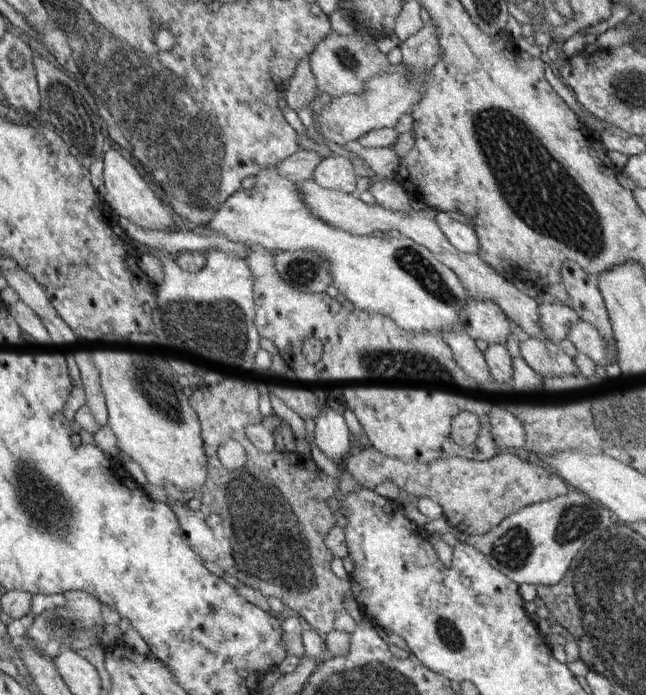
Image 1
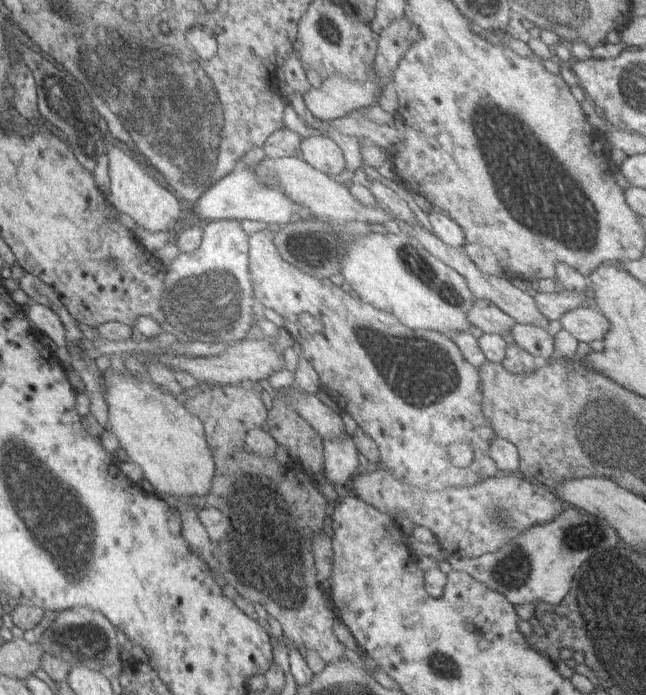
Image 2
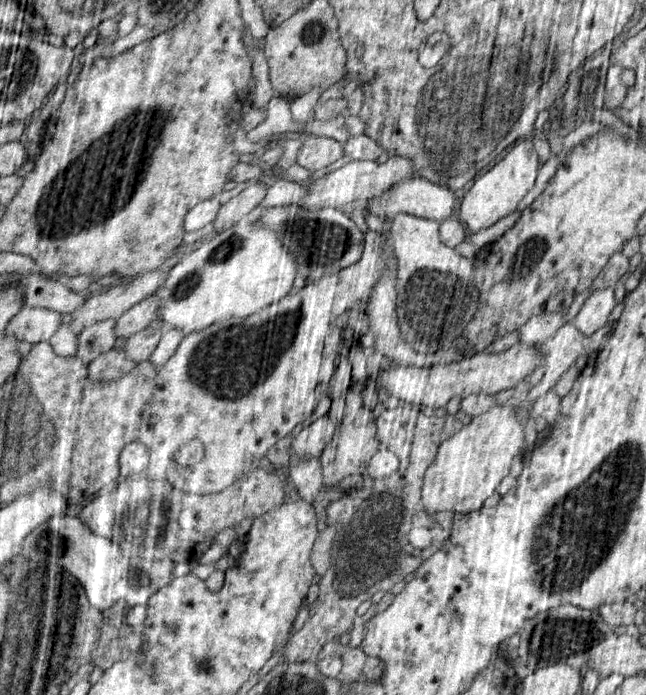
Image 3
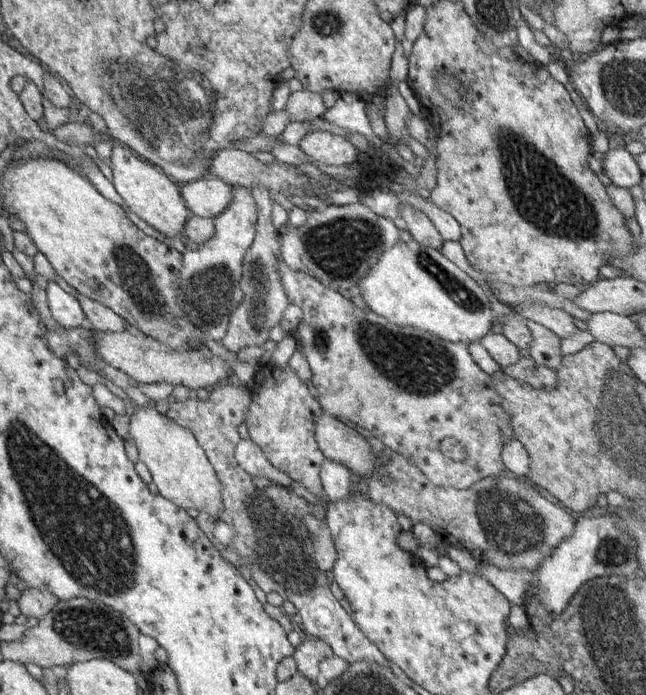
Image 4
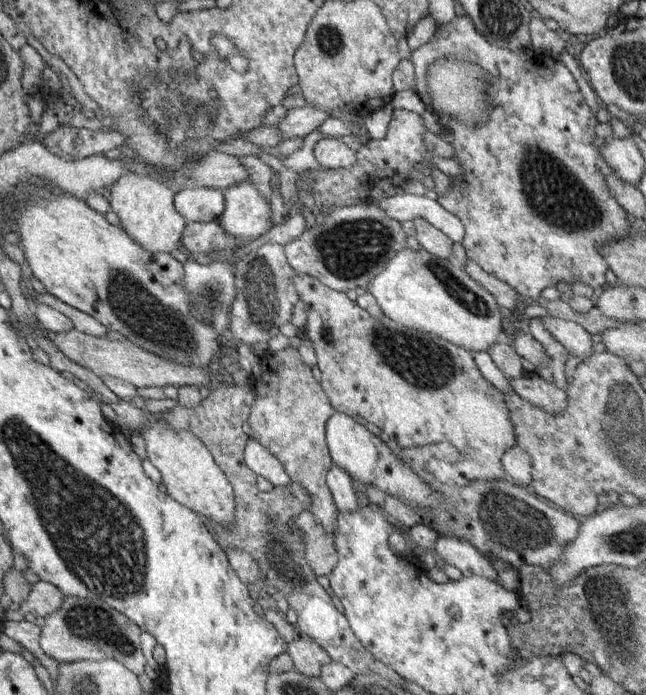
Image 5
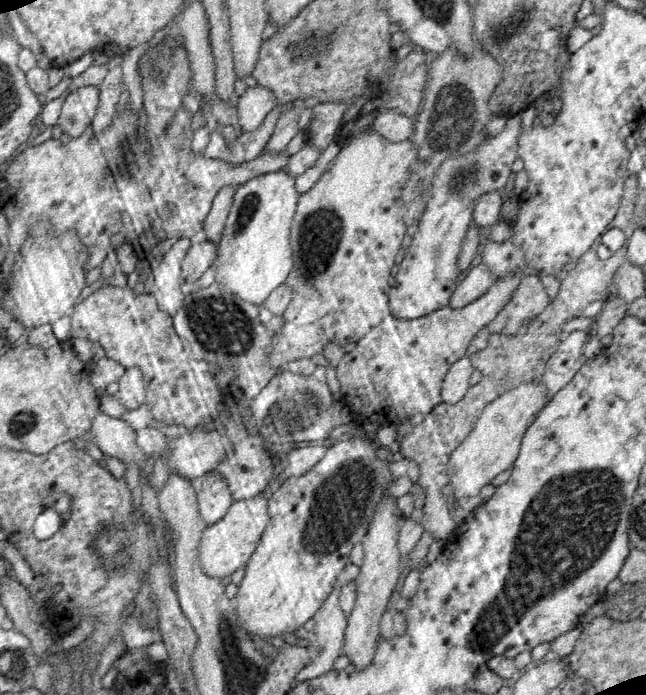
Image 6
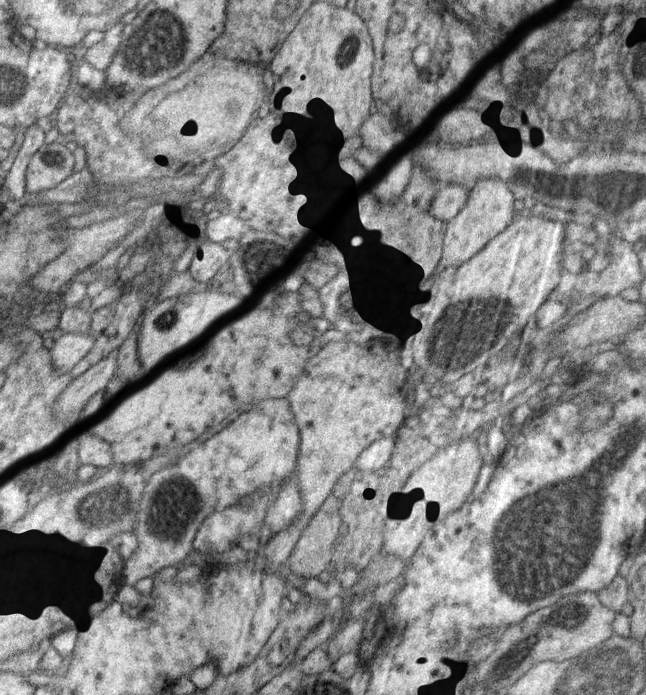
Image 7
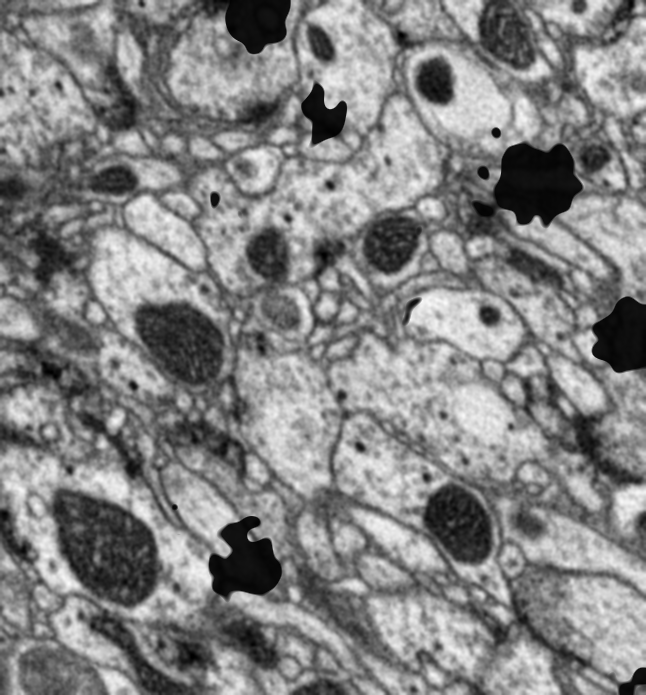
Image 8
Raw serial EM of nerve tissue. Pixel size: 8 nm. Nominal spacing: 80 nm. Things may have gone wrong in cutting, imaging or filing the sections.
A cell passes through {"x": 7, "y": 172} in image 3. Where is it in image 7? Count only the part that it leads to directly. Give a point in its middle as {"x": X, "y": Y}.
{"x": 53, "y": 163}

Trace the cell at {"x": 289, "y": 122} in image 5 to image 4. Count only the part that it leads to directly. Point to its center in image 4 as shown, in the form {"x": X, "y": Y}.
{"x": 305, "y": 106}

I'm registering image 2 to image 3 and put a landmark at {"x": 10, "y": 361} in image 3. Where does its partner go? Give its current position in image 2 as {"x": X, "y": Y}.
{"x": 616, "y": 361}

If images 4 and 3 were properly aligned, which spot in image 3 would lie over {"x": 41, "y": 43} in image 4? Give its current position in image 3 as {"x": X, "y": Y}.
{"x": 595, "y": 33}

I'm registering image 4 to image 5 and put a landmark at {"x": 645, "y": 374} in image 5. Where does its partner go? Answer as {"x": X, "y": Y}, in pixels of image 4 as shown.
{"x": 642, "y": 362}

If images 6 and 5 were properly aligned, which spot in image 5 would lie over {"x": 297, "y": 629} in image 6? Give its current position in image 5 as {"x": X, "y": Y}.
{"x": 40, "y": 267}

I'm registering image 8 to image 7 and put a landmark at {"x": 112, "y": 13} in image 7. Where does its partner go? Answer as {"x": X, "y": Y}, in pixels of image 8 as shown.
{"x": 535, "y": 4}

